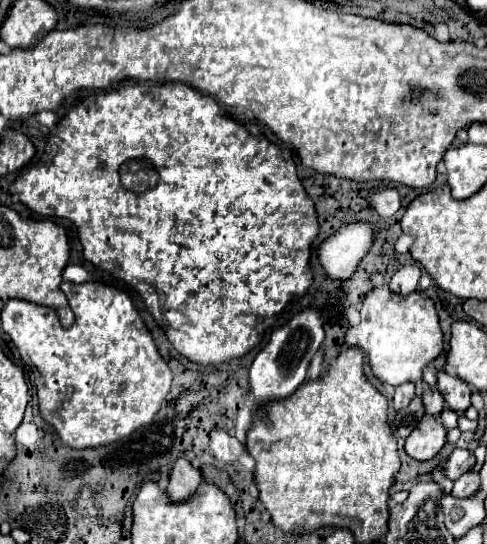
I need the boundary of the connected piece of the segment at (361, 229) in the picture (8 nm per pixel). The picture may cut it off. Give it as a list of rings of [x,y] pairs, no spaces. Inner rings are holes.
[[[347,223],[319,245],[319,265],[325,269],[325,275],[331,281],[347,281],[355,275],[373,241],[375,229],[371,223]]]

